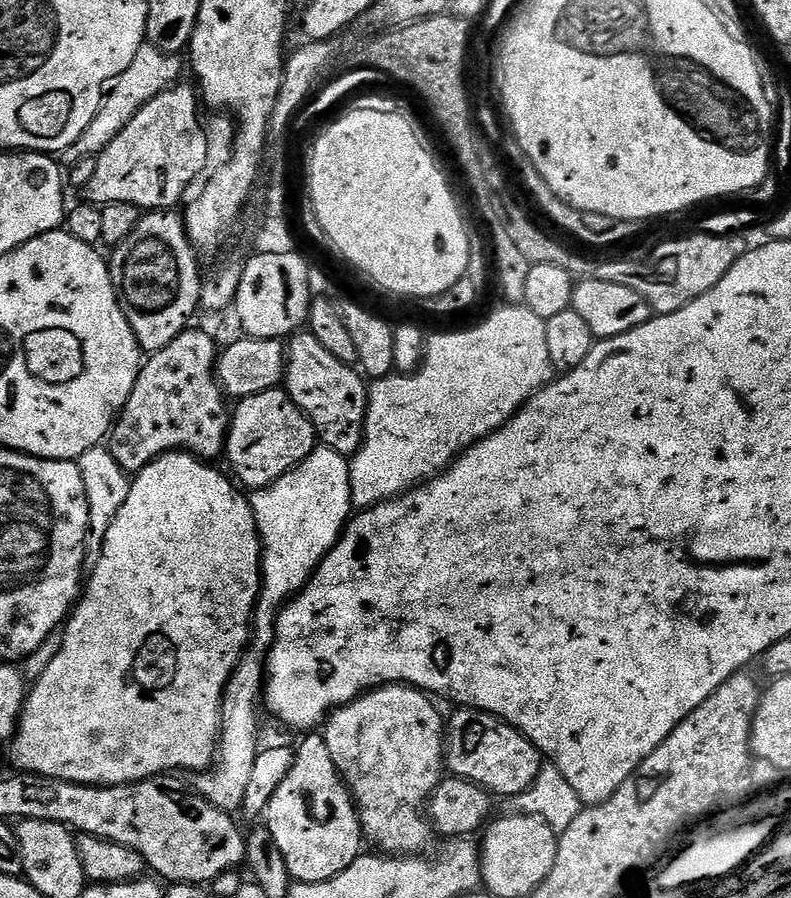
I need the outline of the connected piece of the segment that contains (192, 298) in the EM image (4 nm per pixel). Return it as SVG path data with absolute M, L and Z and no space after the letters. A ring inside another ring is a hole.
M152 210L141 215L138 226L122 243L111 249L108 260L108 273L112 275L112 285L120 303L130 330L145 353L151 354L170 346L178 334L182 334L193 323L192 315L200 308L200 286L202 271L196 265L198 253L188 240L188 231L184 228L183 219L172 210Z

